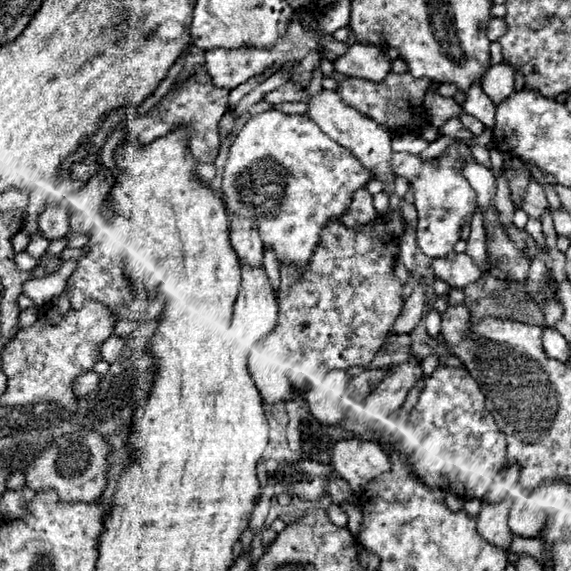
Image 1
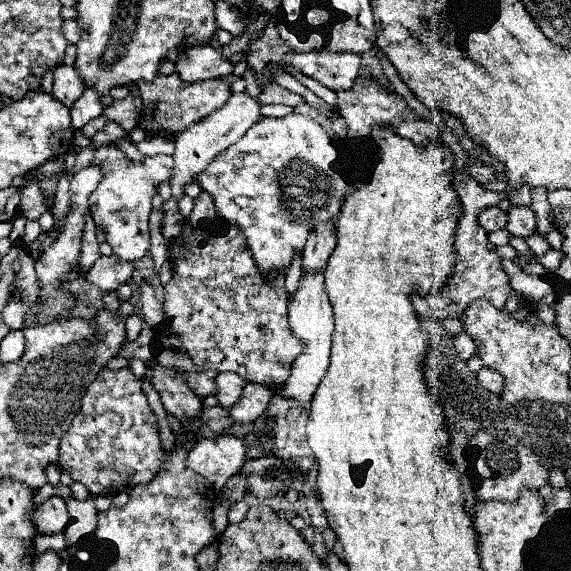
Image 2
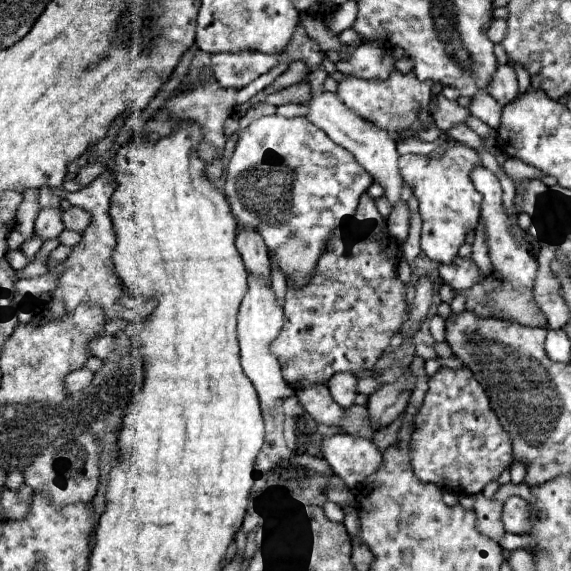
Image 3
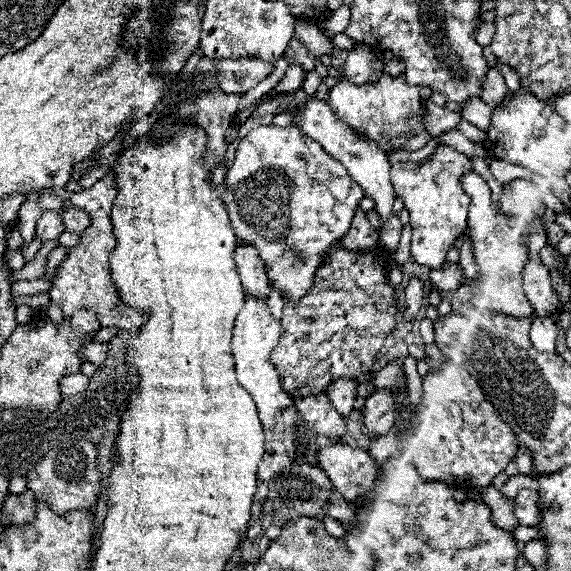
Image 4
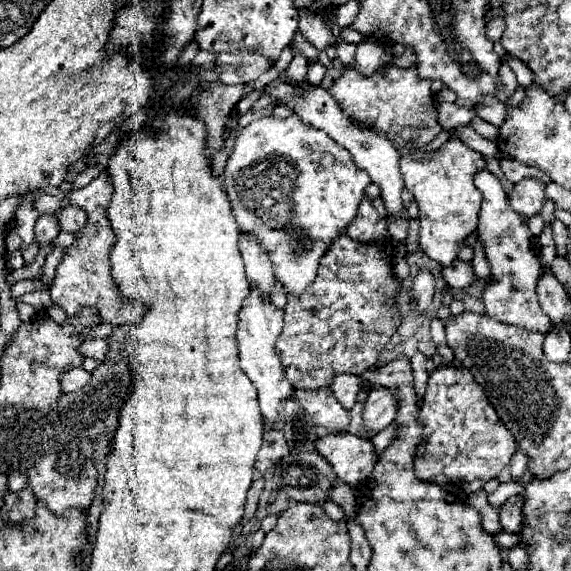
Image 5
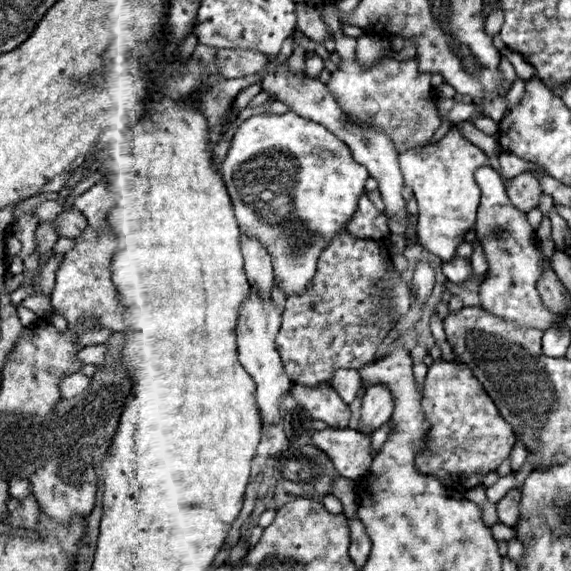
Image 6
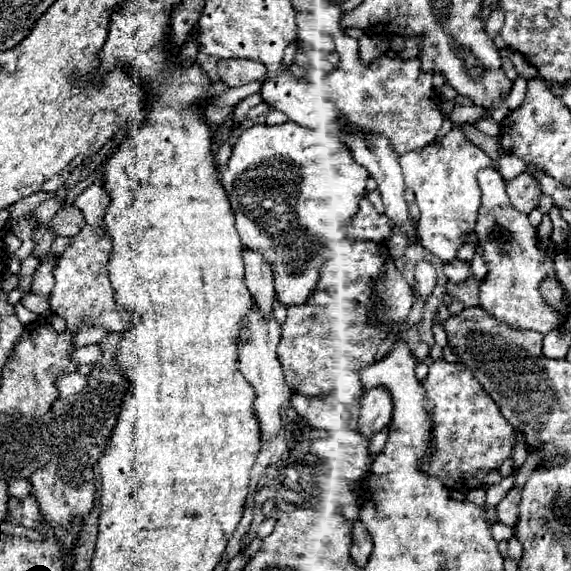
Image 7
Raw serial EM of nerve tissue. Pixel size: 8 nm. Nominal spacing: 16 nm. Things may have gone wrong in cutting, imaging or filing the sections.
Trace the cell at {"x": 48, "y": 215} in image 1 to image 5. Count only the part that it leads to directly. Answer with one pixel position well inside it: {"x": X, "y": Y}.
{"x": 48, "y": 227}

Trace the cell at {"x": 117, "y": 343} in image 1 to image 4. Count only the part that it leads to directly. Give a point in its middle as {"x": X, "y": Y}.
{"x": 97, "y": 354}

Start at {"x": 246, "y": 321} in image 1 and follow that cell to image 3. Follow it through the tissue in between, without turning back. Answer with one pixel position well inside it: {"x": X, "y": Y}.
{"x": 260, "y": 318}

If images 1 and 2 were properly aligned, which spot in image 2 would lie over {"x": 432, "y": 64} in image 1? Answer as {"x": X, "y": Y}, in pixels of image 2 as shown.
{"x": 134, "y": 67}

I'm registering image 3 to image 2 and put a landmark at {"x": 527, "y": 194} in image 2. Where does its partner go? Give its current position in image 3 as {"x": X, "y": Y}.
{"x": 43, "y": 194}

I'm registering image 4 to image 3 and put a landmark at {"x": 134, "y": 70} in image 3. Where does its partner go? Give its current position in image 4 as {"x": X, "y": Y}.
{"x": 141, "y": 75}

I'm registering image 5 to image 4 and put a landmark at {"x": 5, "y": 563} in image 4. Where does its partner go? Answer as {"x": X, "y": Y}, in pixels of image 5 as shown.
{"x": 2, "y": 559}

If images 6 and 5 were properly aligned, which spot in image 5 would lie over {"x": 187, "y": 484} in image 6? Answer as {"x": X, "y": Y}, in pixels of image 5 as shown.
{"x": 190, "y": 489}

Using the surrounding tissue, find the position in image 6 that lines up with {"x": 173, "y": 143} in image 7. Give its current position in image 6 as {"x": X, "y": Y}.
{"x": 172, "y": 134}

